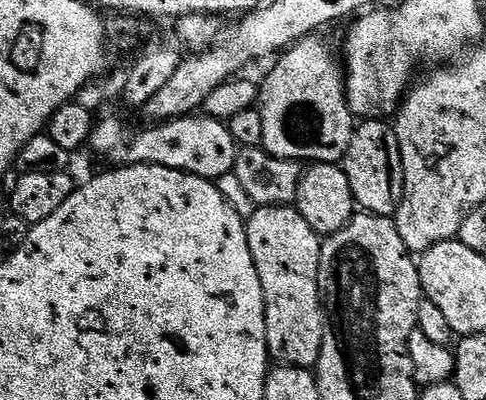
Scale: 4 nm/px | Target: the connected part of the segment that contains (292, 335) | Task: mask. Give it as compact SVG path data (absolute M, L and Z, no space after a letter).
M294 205L259 206L245 224L248 249L252 249L252 261L264 289L270 358L284 367L317 368L328 342L328 323L318 289L322 239Z

